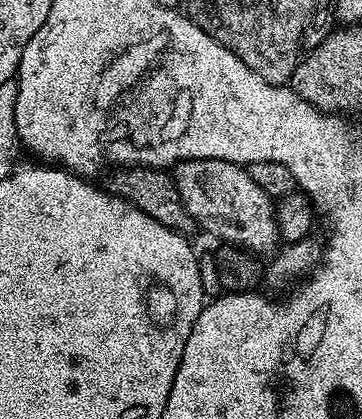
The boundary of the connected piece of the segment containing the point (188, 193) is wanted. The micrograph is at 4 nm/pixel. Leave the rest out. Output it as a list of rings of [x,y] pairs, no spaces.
[[[182,159],[174,168],[174,178],[182,205],[201,232],[209,231],[221,244],[235,245],[249,253],[277,250],[274,201],[254,185],[241,164],[221,159]]]

